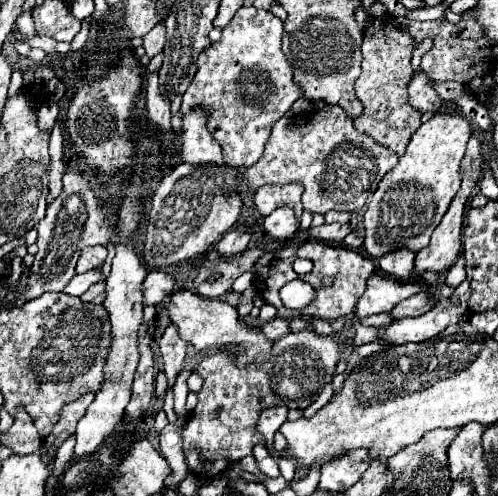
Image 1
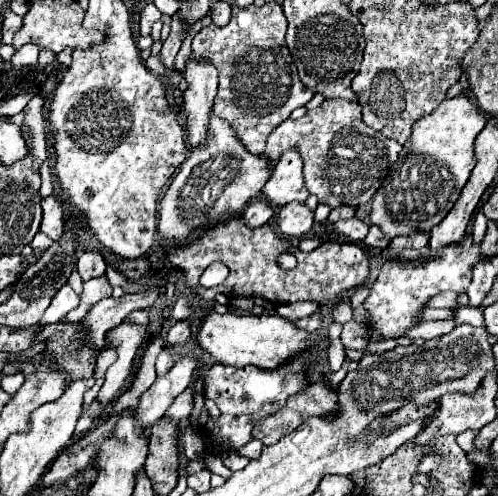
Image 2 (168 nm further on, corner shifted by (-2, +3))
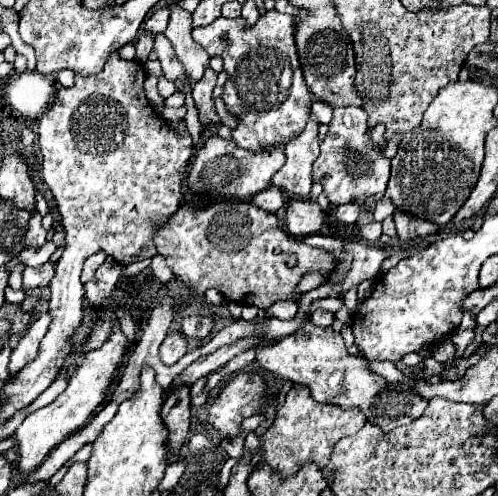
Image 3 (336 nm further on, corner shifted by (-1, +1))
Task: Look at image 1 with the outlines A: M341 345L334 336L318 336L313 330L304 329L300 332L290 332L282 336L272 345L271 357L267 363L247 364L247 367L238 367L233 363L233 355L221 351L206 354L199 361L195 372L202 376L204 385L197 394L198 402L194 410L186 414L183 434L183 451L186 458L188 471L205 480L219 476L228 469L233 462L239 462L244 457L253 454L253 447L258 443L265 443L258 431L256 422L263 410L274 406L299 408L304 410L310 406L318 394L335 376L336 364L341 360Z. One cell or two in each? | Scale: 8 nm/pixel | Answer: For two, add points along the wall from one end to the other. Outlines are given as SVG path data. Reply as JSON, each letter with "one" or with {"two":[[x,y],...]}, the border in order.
{"A":"one"}

